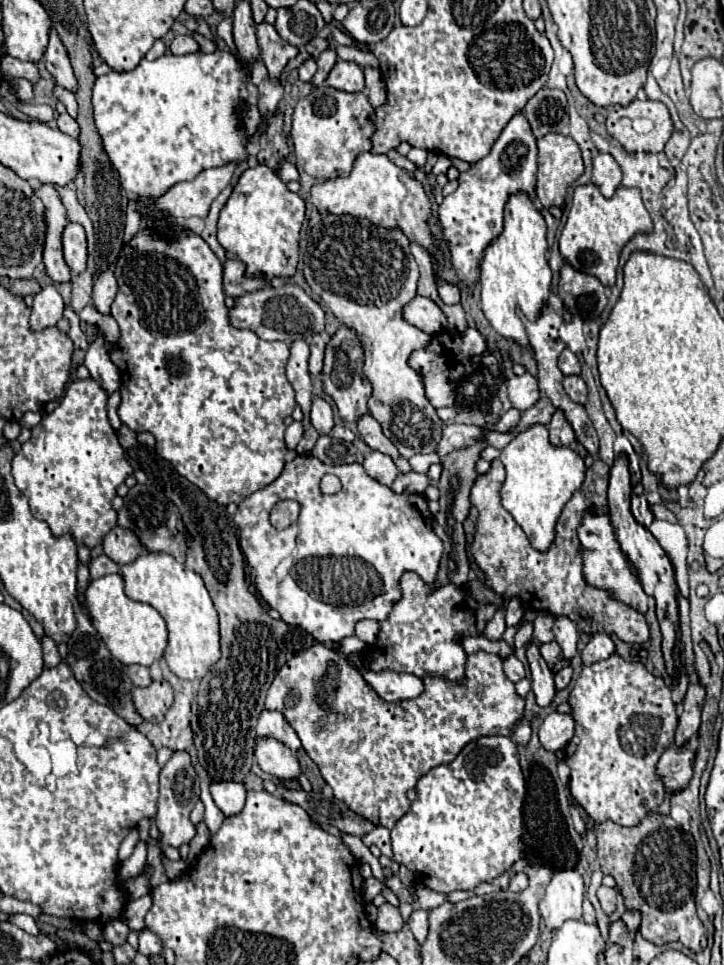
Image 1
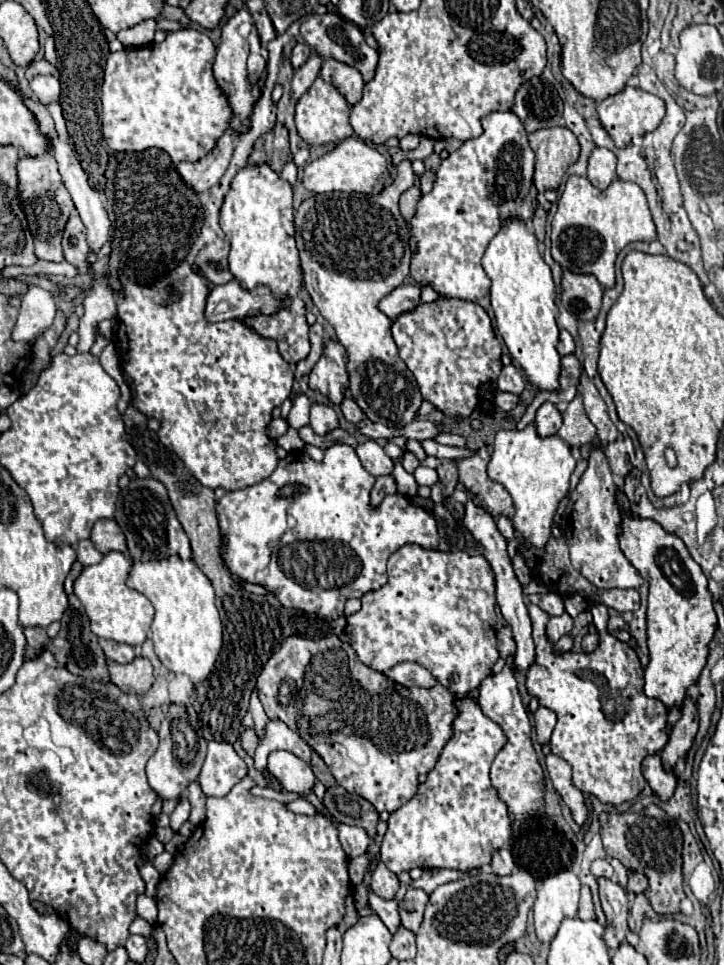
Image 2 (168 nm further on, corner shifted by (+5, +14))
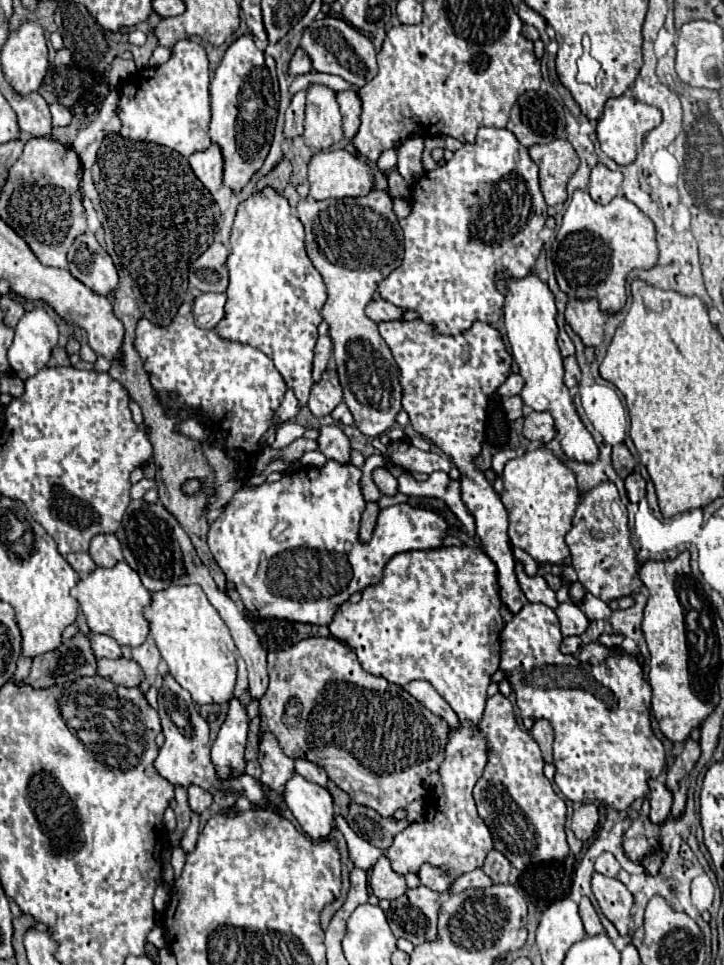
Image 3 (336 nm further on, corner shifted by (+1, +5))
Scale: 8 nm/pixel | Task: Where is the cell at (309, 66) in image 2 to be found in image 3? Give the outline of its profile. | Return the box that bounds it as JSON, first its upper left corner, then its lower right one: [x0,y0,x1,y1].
[285,92,305,138]

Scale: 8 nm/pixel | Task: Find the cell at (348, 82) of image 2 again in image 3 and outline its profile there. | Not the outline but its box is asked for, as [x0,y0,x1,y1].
[337,92,361,140]

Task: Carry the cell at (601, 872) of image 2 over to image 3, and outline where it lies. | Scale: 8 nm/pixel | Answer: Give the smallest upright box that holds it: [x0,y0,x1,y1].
[595,852,621,876]

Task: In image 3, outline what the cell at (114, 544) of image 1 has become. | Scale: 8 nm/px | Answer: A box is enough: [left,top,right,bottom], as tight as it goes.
[89,534,123,568]

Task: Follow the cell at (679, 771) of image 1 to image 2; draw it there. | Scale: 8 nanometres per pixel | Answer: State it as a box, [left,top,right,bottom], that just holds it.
[643,753,677,801]

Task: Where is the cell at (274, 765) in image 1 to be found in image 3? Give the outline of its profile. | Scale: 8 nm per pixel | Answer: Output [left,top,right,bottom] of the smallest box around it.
[285,774,335,840]

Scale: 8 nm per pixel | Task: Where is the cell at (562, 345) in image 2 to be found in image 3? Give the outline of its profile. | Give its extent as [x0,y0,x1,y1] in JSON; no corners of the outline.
[557,330,575,356]

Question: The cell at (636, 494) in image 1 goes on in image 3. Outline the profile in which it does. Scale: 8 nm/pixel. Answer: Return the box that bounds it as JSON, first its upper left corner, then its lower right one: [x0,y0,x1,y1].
[625,472,645,502]

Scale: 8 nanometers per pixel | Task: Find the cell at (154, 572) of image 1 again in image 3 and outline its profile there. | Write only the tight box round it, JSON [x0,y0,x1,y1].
[145,586,237,704]

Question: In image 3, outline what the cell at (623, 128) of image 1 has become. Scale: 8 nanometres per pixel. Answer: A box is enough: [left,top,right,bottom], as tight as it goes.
[597,96,661,164]

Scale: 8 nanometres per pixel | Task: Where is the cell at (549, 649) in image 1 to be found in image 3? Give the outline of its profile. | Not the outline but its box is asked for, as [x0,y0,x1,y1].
[557,600,589,636]

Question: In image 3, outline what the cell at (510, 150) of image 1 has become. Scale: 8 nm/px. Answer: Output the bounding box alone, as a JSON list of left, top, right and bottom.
[377,128,547,336]

